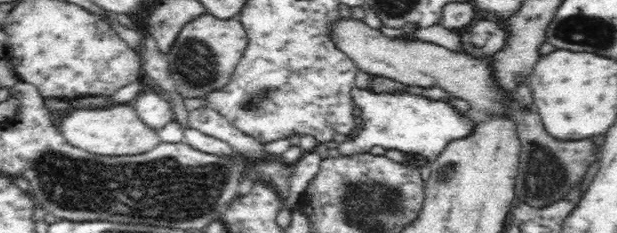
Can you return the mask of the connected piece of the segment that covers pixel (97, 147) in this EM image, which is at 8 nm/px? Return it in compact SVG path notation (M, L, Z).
M131 103L112 105L110 109L74 111L63 118L59 129L74 147L107 157L142 155L162 142L157 135L158 130L150 129L146 122L140 120Z

